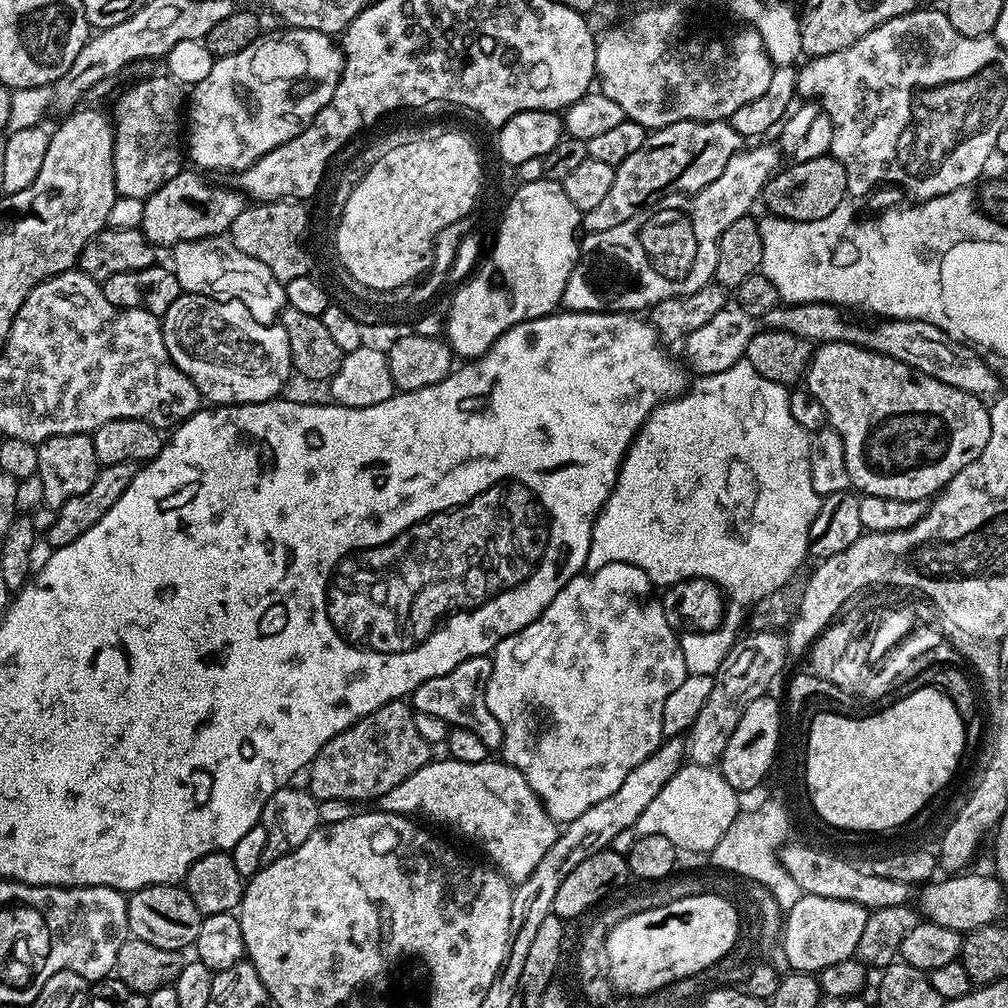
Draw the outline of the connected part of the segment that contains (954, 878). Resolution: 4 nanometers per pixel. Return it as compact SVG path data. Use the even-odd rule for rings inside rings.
M972 871L952 874L944 878L948 880L937 879L923 885L918 892L919 911L938 926L950 926L950 930L958 930L961 934L997 923L1004 912L1005 885L995 875L983 876L980 872Z

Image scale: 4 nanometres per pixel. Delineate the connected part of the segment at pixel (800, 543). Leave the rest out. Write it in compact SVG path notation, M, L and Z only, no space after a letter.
M740 360L730 370L722 370L718 374L701 376L689 387L687 392L673 396L655 408L648 415L646 422L640 428L640 433L632 439L632 445L624 456L616 485L608 501L602 506L598 518L592 527L590 550L584 563L588 572L598 570L610 562L626 562L643 570L653 582L653 585L671 586L683 580L702 578L712 580L720 585L725 597L736 604L751 606L756 604L766 594L778 590L787 580L793 579L800 568L800 563L810 552L808 535L810 526L820 509L822 497L812 485L812 461L810 459L810 433L798 422L794 422L794 414L790 414L788 401L789 389L778 382L770 382L770 378L762 378L748 360Z

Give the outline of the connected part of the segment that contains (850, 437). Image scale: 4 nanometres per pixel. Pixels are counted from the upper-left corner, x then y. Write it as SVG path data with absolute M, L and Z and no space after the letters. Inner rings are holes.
M843 342L820 344L812 353L812 363L809 364L806 373L806 387L809 392L814 394L814 398L818 398L818 402L822 402L828 415L829 425L835 428L836 433L842 438L846 454L846 470L852 479L851 487L866 496L927 501L947 488L948 483L954 478L954 474L958 474L958 470L962 470L970 462L974 462L980 457L990 438L990 408L981 397L970 394L966 390L958 390L954 386L946 386L946 382L938 382L938 378L930 378L917 368L906 366L894 358L872 352L868 348L861 348L859 344L843 344Z

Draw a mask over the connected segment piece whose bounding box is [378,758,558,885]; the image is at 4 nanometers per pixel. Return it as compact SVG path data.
M451 758L433 759L426 766L414 770L406 782L398 782L394 790L386 790L386 794L378 801L379 811L393 812L399 816L421 818L425 816L436 824L445 824L453 828L460 836L473 840L494 865L496 871L502 873L513 885L521 884L534 872L534 866L542 862L546 850L554 846L558 835L558 825L546 814L542 802L530 790L530 782L514 770L514 766L501 762L499 759L489 758L482 762L458 762Z

